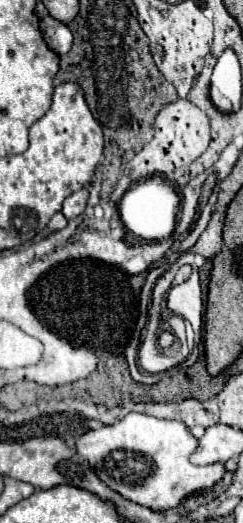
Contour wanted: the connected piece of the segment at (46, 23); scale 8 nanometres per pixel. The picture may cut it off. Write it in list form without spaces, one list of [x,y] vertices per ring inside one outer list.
[[[44,16],[40,20],[40,28],[44,34],[46,44],[56,52],[56,54],[66,54],[72,48],[72,32],[64,22],[58,22],[52,16]]]

